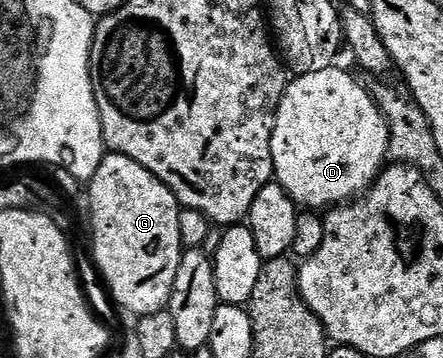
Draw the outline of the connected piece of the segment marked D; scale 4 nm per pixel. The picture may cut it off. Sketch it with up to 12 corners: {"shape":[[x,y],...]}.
{"shape":[[349,69],[294,76],[271,135],[276,184],[348,203],[389,156]]}

